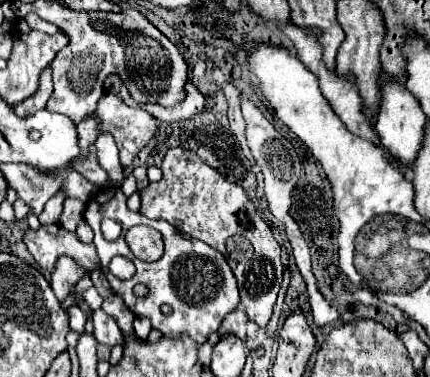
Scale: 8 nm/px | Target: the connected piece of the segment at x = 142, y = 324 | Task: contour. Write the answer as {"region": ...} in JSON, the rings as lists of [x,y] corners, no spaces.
{"region":[[[136,316],[133,327],[136,335],[140,339],[147,339],[147,335],[149,335],[149,331],[153,329],[152,324],[149,319],[146,317]]]}

